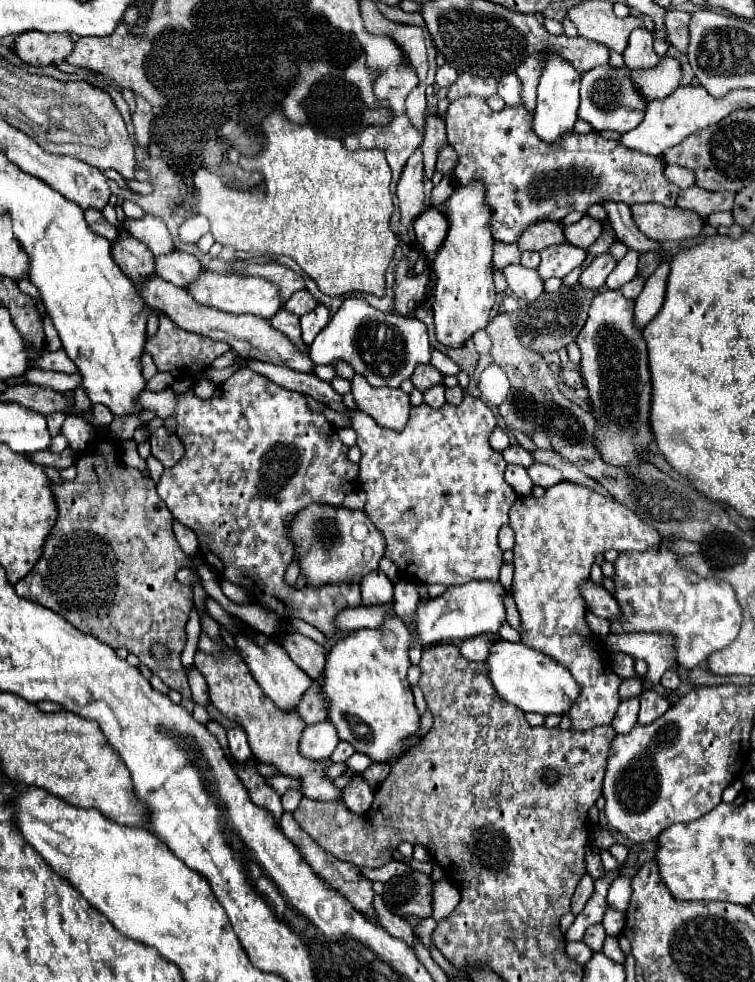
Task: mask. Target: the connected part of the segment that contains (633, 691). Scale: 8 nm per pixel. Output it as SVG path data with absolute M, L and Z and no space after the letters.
M629 677L629 679L623 679L621 685L619 685L619 695L625 699L625 697L637 697L641 693L641 679L637 677Z

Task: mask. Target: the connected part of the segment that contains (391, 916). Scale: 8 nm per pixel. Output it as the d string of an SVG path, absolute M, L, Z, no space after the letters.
M375 895L375 911L377 911L377 917L379 917L381 925L383 925L393 937L399 937L399 939L403 939L409 947L413 947L413 945L415 945L415 937L413 937L413 929L409 927L409 923L403 921L401 917L397 917L395 913L389 913L389 909L385 911L383 907L385 907L385 905L383 905L381 895Z

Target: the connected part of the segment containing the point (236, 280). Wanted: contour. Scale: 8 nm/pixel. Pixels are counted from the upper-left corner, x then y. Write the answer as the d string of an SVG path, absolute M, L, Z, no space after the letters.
M203 271L197 283L189 285L189 291L201 305L209 305L227 313L249 313L257 315L261 319L271 319L281 307L283 307L283 297L277 285L269 283L267 279L261 277L241 277L235 273L213 273L213 271Z

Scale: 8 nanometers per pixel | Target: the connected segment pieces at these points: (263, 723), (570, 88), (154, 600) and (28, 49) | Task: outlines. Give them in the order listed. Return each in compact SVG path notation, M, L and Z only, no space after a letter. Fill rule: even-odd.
M227 645L223 647L223 655L219 657L209 657L201 651L195 655L195 665L197 671L205 677L207 687L209 687L209 701L217 711L221 711L225 717L241 725L249 737L251 751L259 763L269 763L277 767L281 775L289 775L301 781L301 793L309 799L315 801L341 801L343 793L333 785L331 779L325 779L327 767L321 765L319 761L311 761L299 753L299 737L305 729L305 723L301 717L293 711L283 713L273 705L271 699L265 697L263 689L259 683L253 679L249 667L245 661L233 653Z
M545 51L541 59L543 59L543 67L541 67L541 77L539 77L539 85L537 85L537 107L535 107L533 129L543 141L555 143L561 139L563 131L573 129L573 123L577 119L581 75L569 61L565 61L557 53Z
M109 439L99 443L99 451L103 465L77 467L79 473L73 483L65 481L61 485L53 485L59 519L45 541L41 559L37 561L33 571L15 585L15 591L17 595L55 611L77 629L95 635L109 647L125 647L129 653L137 655L139 661L153 671L153 675L161 677L183 697L189 697L191 689L185 669L181 667L181 651L187 641L185 623L193 605L193 591L189 585L183 585L175 579L175 571L181 567L197 569L203 561L189 559L181 551L171 529L173 515L157 495L153 481L149 477L143 477L143 473L137 469L121 467L117 461L117 449ZM153 643L169 645L169 661L157 661L149 657Z
M21 33L15 37L15 53L31 65L55 65L65 61L73 51L69 33Z

